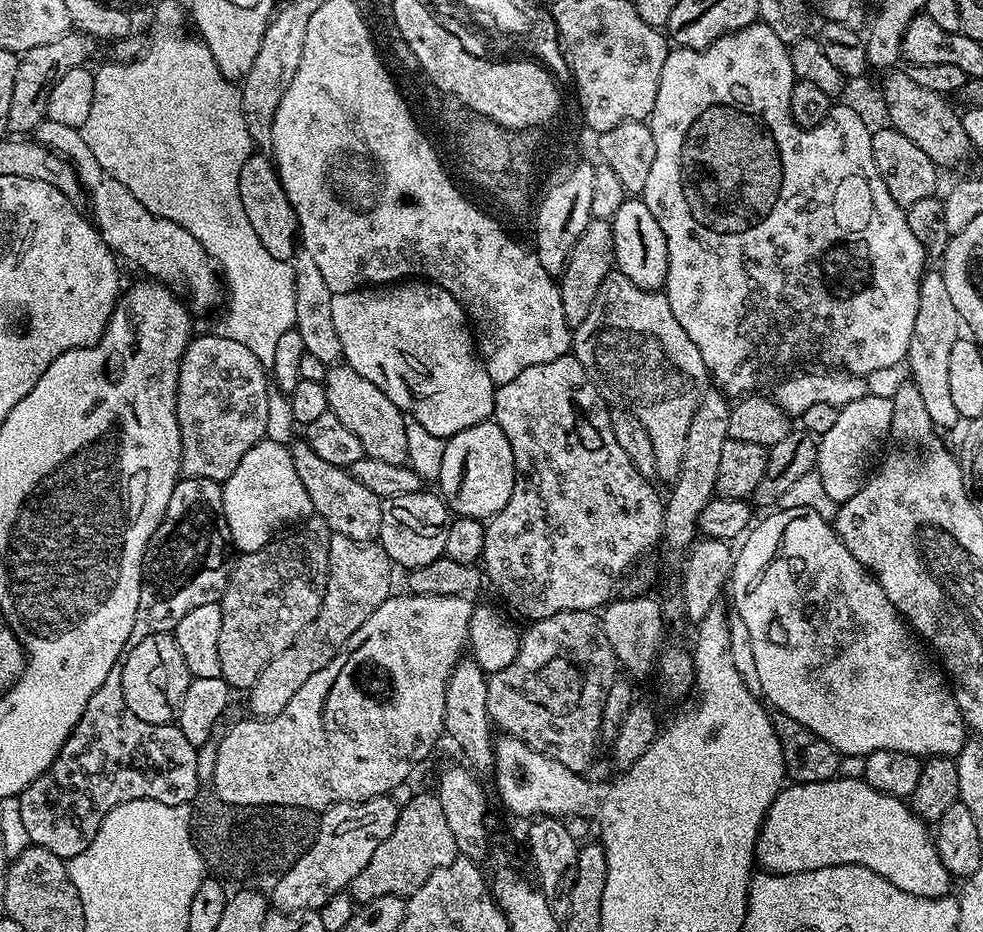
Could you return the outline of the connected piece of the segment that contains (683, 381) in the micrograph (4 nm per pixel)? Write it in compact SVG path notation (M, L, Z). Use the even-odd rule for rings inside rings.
M619 270L606 274L604 287L594 306L590 306L586 322L578 325L572 333L571 351L576 360L582 362L586 374L609 405L632 412L638 422L646 426L646 434L650 434L650 443L654 446L657 477L665 482L676 480L678 470L682 470L682 454L686 450L686 434L690 434L690 420L694 418L694 410L698 410L702 394L709 387L710 377L706 362L702 362L702 354L698 354L698 346L690 342L690 334L682 330L678 318L674 318L667 295L660 290L651 292L634 286L634 282Z

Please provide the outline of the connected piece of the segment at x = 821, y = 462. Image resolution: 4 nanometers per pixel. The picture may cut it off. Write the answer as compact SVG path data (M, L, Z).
M869 392L840 409L833 429L819 437L814 470L818 473L826 494L837 504L848 501L861 488L867 477L872 456L879 450L882 440L886 440L891 433L892 422L891 397Z

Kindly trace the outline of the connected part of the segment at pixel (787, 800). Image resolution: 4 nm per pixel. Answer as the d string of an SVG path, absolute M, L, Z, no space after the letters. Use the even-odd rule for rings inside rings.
M843 779L826 782L795 782L781 787L776 793L770 810L764 815L764 825L760 827L756 843L756 860L765 873L773 876L782 874L798 874L815 871L818 868L830 868L843 864L866 866L866 870L874 870L886 882L898 886L906 894L925 896L933 900L936 896L949 895L954 877L942 866L942 858L938 856L936 841L929 825L915 816L911 807L901 797L882 794L874 790L865 780Z

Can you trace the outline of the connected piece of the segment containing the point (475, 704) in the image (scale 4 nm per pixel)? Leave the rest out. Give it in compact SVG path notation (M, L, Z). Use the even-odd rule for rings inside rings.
M472 658L461 659L448 679L444 730L464 751L467 767L477 774L493 771L494 728L488 719L488 676Z

